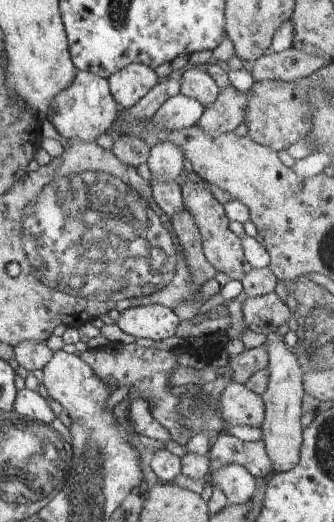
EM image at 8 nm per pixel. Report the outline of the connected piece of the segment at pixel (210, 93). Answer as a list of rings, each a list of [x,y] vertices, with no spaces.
[[[193,67],[183,73],[180,80],[180,93],[207,107],[217,100],[220,88],[206,73],[204,67]]]

